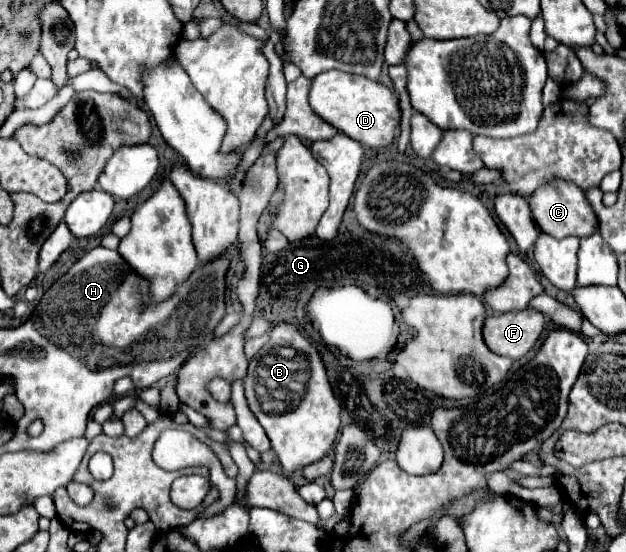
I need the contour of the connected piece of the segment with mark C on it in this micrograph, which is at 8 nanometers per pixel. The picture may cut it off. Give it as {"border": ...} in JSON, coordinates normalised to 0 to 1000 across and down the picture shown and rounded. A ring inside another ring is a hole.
{"border":[[[898,324],[875,328],[875,332],[863,335],[843,357],[843,368],[847,368],[850,393],[859,404],[859,411],[869,422],[875,422],[888,433],[898,433],[898,429],[907,429],[907,426],[933,429],[933,426],[942,426],[946,418],[955,415],[952,393],[946,389],[946,375],[939,375],[939,368],[933,361],[933,346],[927,339],[920,339],[917,332],[907,332],[907,328],[898,328]]]}

